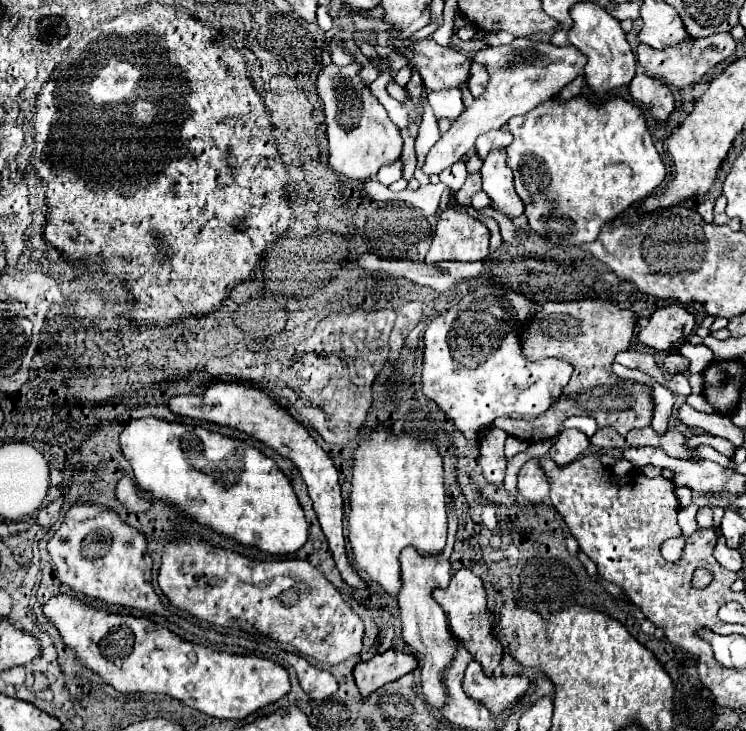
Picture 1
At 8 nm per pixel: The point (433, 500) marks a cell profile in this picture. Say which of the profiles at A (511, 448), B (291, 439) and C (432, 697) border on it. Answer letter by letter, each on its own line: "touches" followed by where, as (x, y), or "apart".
A: apart
B: touches (354, 569)
C: touches (420, 555)

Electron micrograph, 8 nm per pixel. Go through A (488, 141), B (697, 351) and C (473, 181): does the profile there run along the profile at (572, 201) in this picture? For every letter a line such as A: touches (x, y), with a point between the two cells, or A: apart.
A: touches (511, 134)
B: apart
C: apart

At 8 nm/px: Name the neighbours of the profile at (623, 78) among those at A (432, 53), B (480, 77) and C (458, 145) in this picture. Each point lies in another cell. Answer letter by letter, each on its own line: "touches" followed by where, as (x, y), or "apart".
A: apart
B: apart
C: touches (583, 54)

